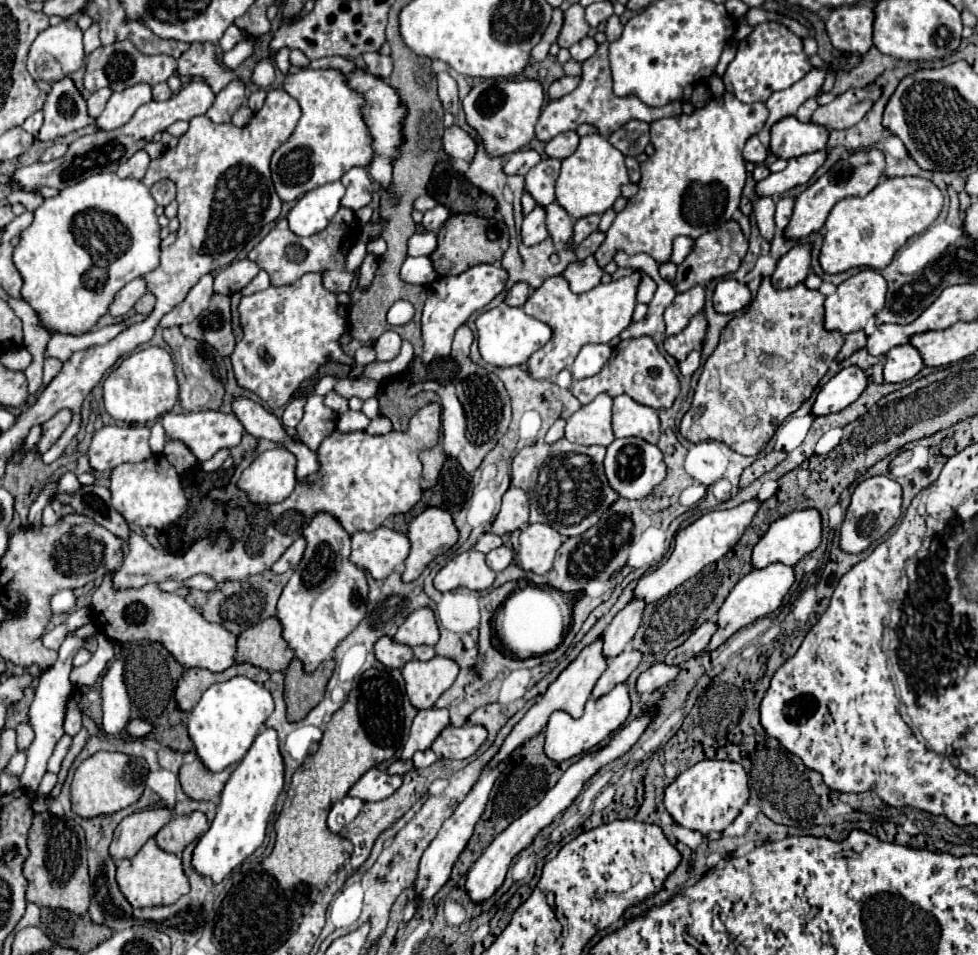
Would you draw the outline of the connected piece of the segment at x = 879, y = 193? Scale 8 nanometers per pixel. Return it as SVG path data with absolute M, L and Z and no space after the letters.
M884 177L866 197L846 197L834 205L826 221L820 265L826 273L852 267L884 269L894 253L914 235L924 233L942 211L940 189L922 177Z

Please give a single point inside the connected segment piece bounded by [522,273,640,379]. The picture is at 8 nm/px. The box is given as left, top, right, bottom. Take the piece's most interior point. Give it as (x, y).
(598, 315)

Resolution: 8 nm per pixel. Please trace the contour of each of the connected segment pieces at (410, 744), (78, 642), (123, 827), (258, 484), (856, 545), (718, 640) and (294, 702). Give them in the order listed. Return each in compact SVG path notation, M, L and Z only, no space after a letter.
M430 707L430 709L418 711L410 729L410 737L404 745L402 759L412 759L414 751L426 751L432 745L434 737L438 737L438 733L442 733L442 729L448 725L450 725L450 719L446 709Z
M66 637L60 651L58 651L58 661L54 663L52 671L54 673L42 673L40 675L40 681L38 681L38 687L36 687L36 693L34 693L34 701L30 705L30 711L28 711L28 723L32 725L34 729L34 741L32 745L26 749L26 755L28 755L28 763L26 763L26 769L24 773L20 775L20 785L22 789L30 789L30 793L34 793L40 785L40 779L42 775L46 773L46 763L56 747L56 743L60 741L60 737L64 735L64 715L66 715L66 701L68 697L72 695L72 689L74 685L70 683L70 669L72 669L72 659L74 655L78 653L78 649L82 649L84 645L88 643L88 639L80 639L80 637Z
M166 807L146 809L128 815L114 831L114 839L110 843L110 857L114 857L114 861L134 857L140 851L140 847L150 837L154 837L170 819L172 811Z
M276 447L260 453L240 475L236 487L246 493L248 501L260 503L282 503L296 487L296 457Z
M870 477L864 479L854 495L852 503L846 511L842 529L840 529L840 549L846 553L862 553L866 551L876 539L880 539L898 519L900 519L900 507L902 507L902 487L888 477Z
M772 563L766 569L752 569L752 573L748 573L746 577L742 577L736 587L730 591L730 595L726 597L726 601L722 603L720 611L718 611L718 631L714 633L708 651L720 647L728 637L732 637L738 629L754 623L760 617L770 615L772 611L776 611L784 599L784 595L788 593L788 589L794 583L794 569L782 563Z
M292 659L284 673L284 699L288 705L288 721L302 721L322 699L328 679L332 677L334 661L322 663L314 673L304 673L302 663Z

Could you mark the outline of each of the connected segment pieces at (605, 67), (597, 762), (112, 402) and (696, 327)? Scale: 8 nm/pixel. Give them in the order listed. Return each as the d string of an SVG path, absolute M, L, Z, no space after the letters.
M612 15L606 21L606 45L600 45L598 51L596 51L596 55L582 63L584 73L582 73L582 81L578 83L578 87L572 93L564 95L562 99L550 101L546 105L546 109L542 111L542 115L540 115L538 123L536 123L536 139L548 143L558 133L574 131L582 123L594 125L600 131L600 135L610 137L614 131L618 131L630 119L652 123L652 121L662 119L662 117L678 117L678 115L682 115L682 103L680 101L668 103L666 107L648 107L648 105L644 105L636 97L624 97L624 99L620 99L620 97L612 95L612 75L610 75L610 63L608 63L608 43L614 41L614 39L618 39L620 35L622 35L620 17Z
M654 711L642 713L638 719L634 719L634 721L628 723L626 727L622 727L622 729L610 739L608 745L604 745L604 747L598 749L598 751L586 753L578 763L574 763L574 765L558 779L558 783L556 783L552 789L546 791L544 799L542 799L536 807L532 807L530 811L526 811L522 817L518 817L518 821L512 821L512 823L490 843L490 847L480 855L480 859L478 859L478 861L472 865L472 869L468 871L466 891L468 891L468 895L470 895L472 901L482 903L482 901L486 901L488 897L494 895L494 891L504 883L504 877L506 877L506 871L508 871L512 859L514 859L522 849L526 849L526 847L532 843L532 839L534 839L546 825L550 825L556 817L562 815L562 811L564 811L564 809L576 799L576 795L582 791L582 785L584 785L602 765L606 765L606 763L610 763L610 761L622 757L622 755L638 741L638 737L644 733L644 729L648 727L648 723L652 721L652 713L654 713Z
M146 347L128 355L118 369L104 381L104 407L116 419L130 425L146 425L168 413L178 401L178 383L174 377L174 363L168 351L160 347Z
M698 313L696 317L692 317L692 321L688 323L688 327L672 337L666 337L664 341L664 349L676 359L676 361L684 361L688 357L688 353L692 353L694 349L700 349L706 337L706 327L708 321L704 317L704 313Z

